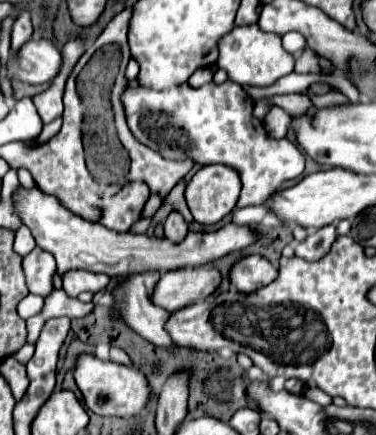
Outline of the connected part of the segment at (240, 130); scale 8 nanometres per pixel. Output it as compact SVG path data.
M224 81L222 85L208 83L200 89L188 87L188 83L166 89L166 91L152 91L144 87L130 87L126 93L122 93L122 105L126 113L126 123L132 135L162 153L166 159L194 159L200 165L210 165L210 163L222 163L228 167L234 167L240 177L242 177L242 193L238 199L238 207L248 207L248 205L264 205L272 193L276 193L284 181L296 179L304 171L304 153L298 149L294 141L288 139L272 139L262 121L252 117L252 107L254 99L248 97L242 87L234 81Z

